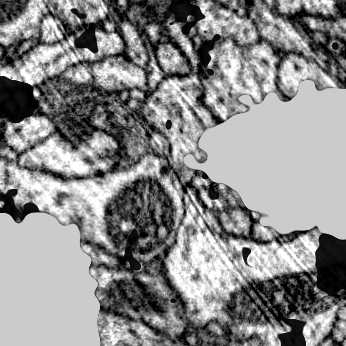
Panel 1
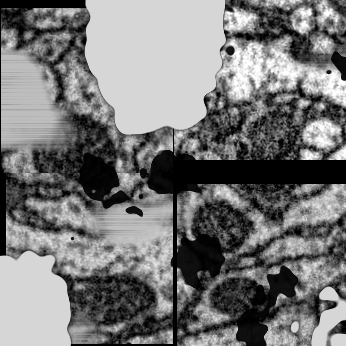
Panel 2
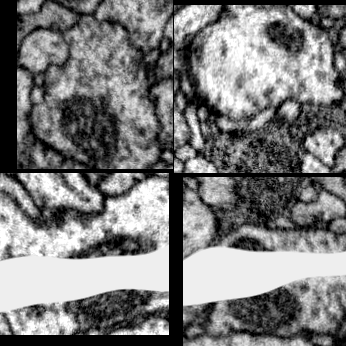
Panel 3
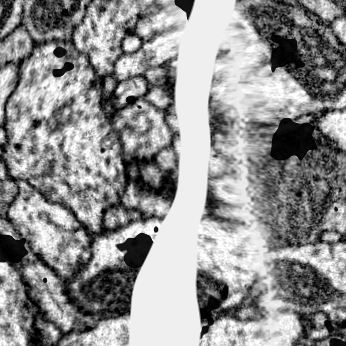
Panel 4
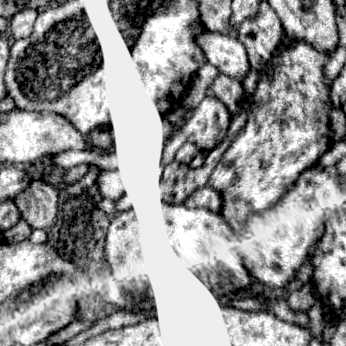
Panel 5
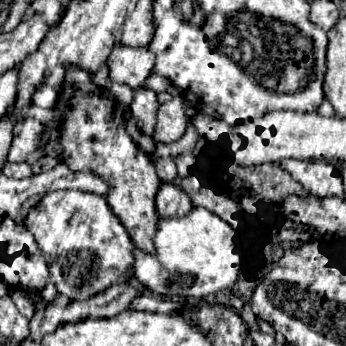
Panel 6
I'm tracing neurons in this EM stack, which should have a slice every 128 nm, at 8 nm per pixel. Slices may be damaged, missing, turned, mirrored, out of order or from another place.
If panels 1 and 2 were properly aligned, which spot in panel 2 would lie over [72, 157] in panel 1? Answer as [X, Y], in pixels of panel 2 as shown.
[274, 155]

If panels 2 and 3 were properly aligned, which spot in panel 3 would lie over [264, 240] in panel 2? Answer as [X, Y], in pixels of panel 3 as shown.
[264, 207]

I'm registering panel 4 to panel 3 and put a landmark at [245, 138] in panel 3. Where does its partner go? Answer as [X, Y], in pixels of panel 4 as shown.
[262, 135]

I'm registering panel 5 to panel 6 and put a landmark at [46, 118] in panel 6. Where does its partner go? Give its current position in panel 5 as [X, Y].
[329, 106]

